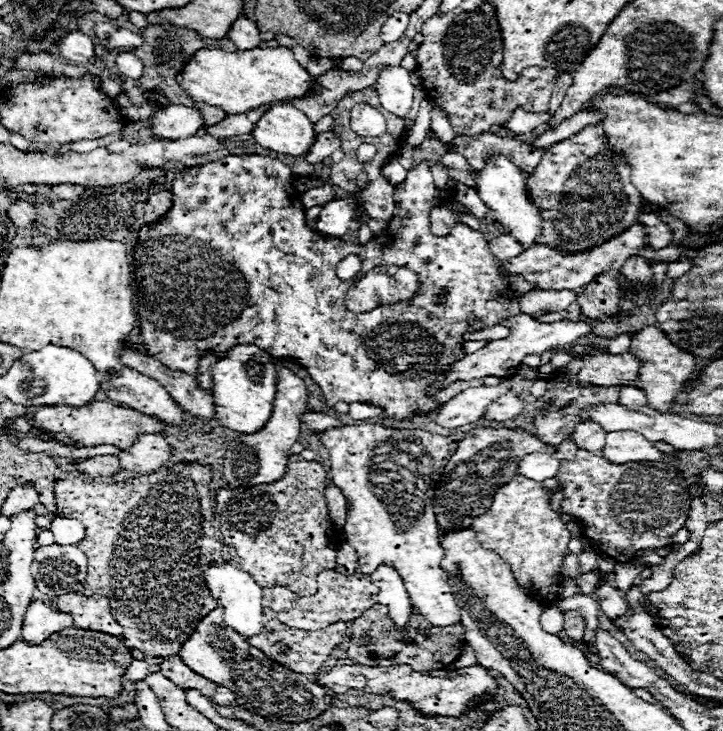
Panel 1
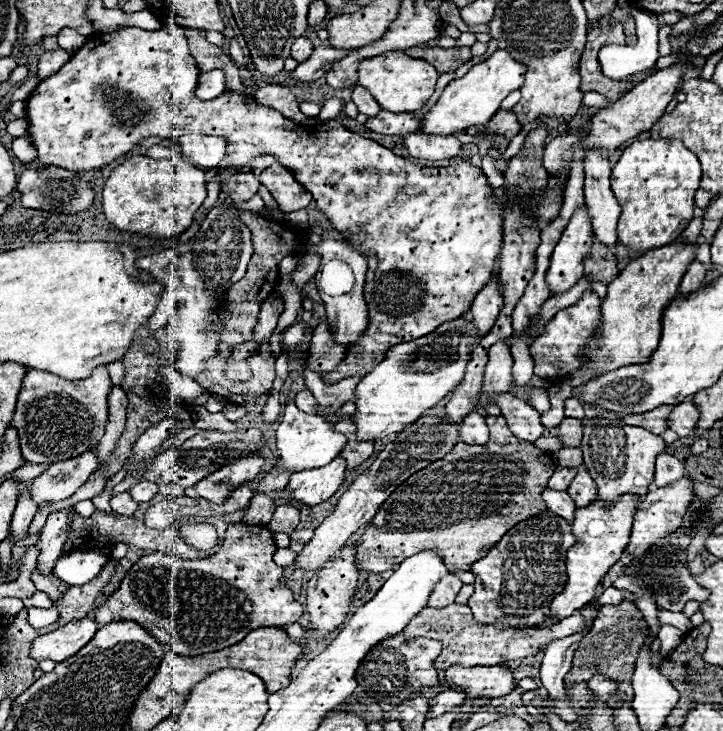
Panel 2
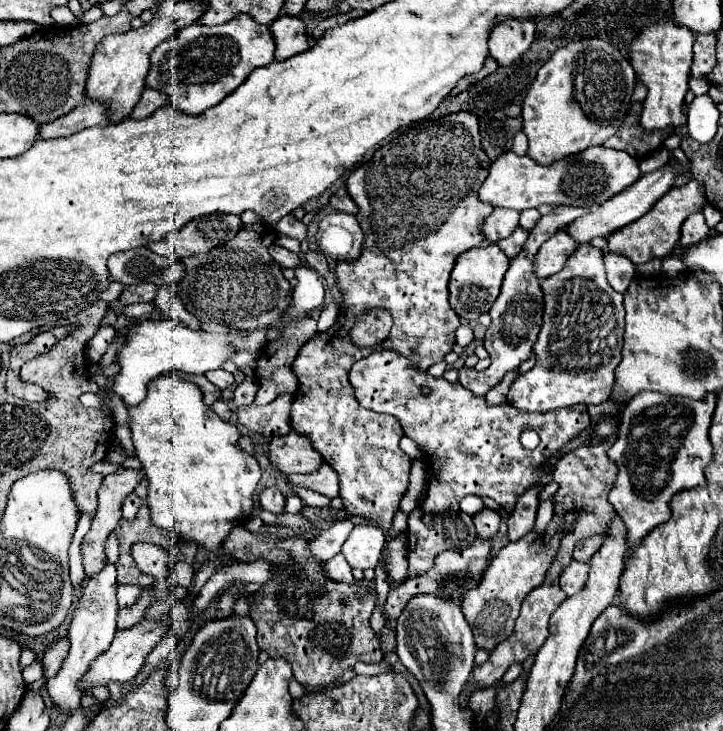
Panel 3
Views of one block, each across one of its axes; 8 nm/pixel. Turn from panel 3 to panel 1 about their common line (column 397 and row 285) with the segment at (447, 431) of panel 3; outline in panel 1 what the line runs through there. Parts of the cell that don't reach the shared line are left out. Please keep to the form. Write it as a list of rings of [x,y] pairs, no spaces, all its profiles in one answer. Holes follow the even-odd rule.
[[[376,266],[346,292],[346,306],[370,312],[384,304],[410,300],[418,290],[418,276],[400,266]]]

